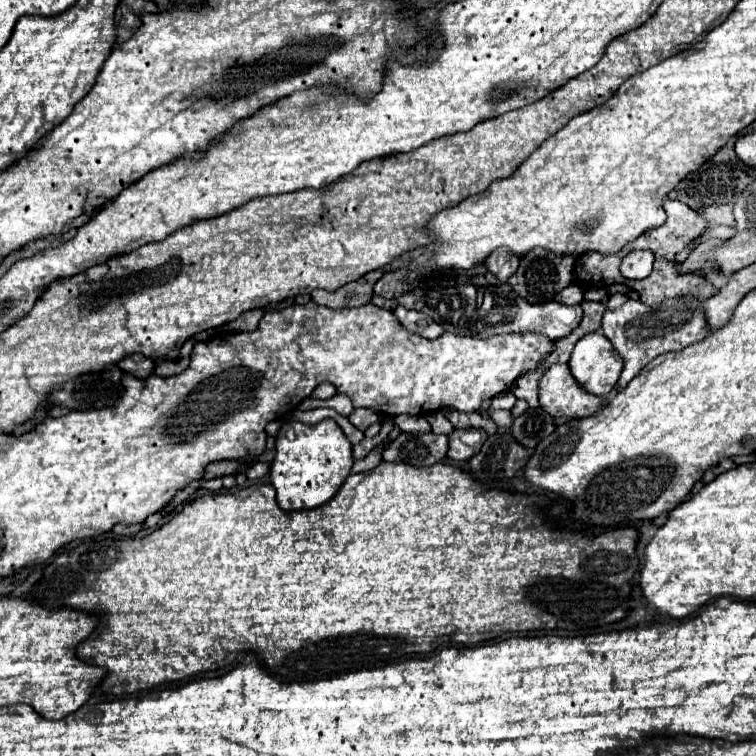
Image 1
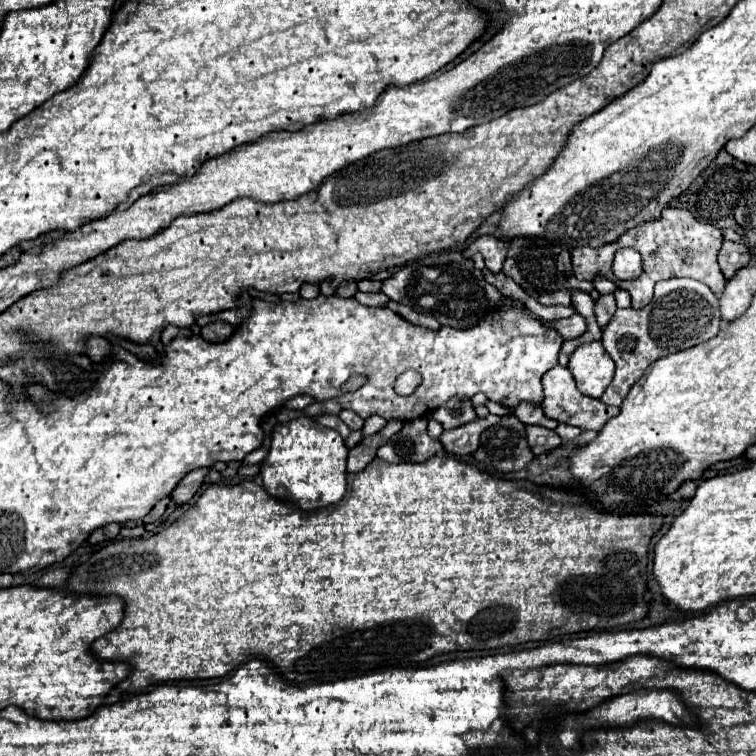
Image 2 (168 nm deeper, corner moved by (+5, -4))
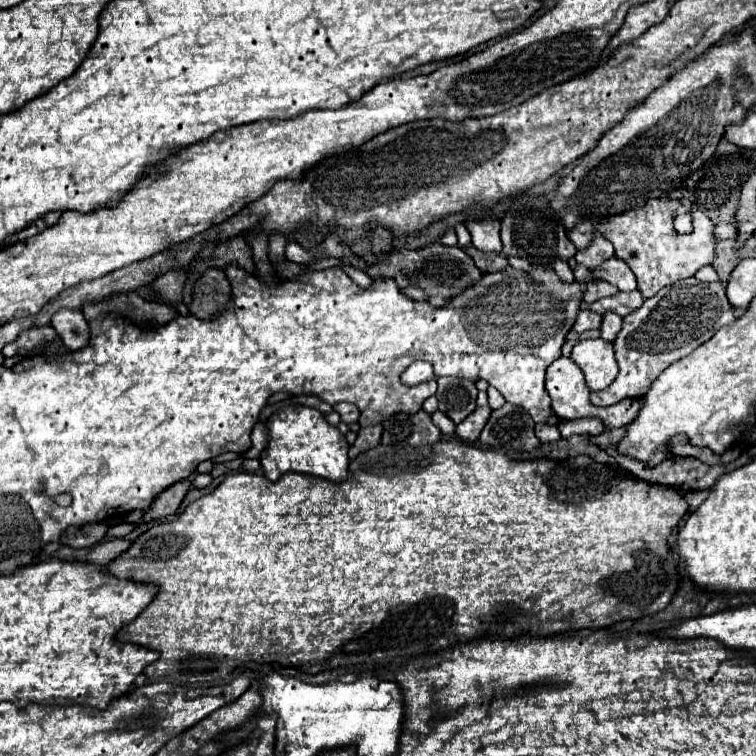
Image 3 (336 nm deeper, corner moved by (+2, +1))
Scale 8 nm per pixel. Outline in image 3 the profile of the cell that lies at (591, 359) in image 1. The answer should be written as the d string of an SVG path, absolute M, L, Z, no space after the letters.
M585 339L573 347L571 359L579 365L591 391L607 389L617 377L613 345L603 339Z

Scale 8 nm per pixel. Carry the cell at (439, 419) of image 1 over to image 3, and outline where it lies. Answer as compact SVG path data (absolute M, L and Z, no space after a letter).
M435 411L431 417L433 417L433 423L441 429L443 435L453 435L453 431L455 431L455 423L453 423L449 417L445 417L441 411Z

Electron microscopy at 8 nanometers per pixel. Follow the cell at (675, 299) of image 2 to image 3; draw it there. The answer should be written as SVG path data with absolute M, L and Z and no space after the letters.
M687 277L663 287L639 309L623 317L623 327L613 341L619 375L607 389L591 393L591 403L607 407L627 397L643 397L649 383L653 383L653 377L669 367L669 363L689 355L693 349L709 341L721 327L733 321L733 307L727 301L721 283L703 283L695 277Z

